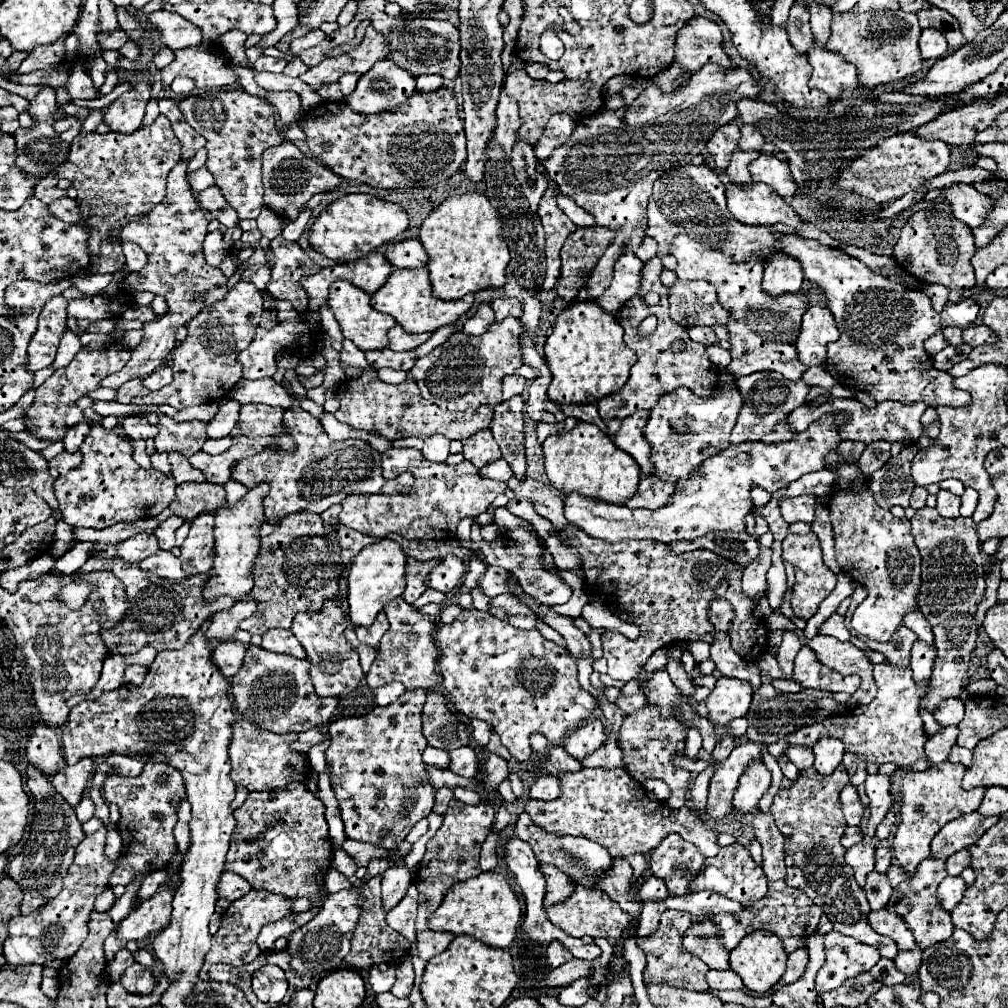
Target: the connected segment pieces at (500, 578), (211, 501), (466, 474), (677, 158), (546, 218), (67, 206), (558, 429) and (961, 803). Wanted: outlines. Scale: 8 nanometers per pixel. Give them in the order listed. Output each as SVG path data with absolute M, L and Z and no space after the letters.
M487 567L485 573L479 577L477 585L479 589L487 595L487 597L495 597L495 595L501 595L505 591L509 591L507 583L505 583L505 577L507 577L507 571L501 569L501 567Z
M181 483L177 485L177 497L169 509L185 521L195 519L201 513L215 513L227 507L223 485L213 483Z
M387 449L381 453L382 475L387 480L393 480L404 472L415 477L413 491L409 495L387 495L387 493L351 493L343 499L343 511L339 521L359 533L383 539L389 533L399 533L405 539L447 539L455 537L457 523L463 517L477 517L489 509L493 499L499 493L505 493L507 485L503 481L483 479L479 471L463 461L459 465L433 463L427 461L417 449Z
M709 63L701 67L701 71L693 73L693 79L685 83L685 87L679 87L675 93L665 95L657 85L649 81L649 87L629 105L617 111L601 109L589 119L583 119L575 129L573 135L549 155L549 159L541 161L545 173L551 181L555 181L559 193L571 197L575 205L579 205L583 211L591 213L597 219L597 225L607 227L615 233L613 243L605 251L605 255L599 259L593 275L587 281L587 299L597 299L611 283L613 279L613 263L621 255L621 247L625 245L625 251L637 251L645 237L647 227L647 199L651 197L651 189L655 179L659 179L667 169L677 165L687 165L691 159L699 153L705 153L705 143L709 141L707 133L713 133L717 127L723 127L731 123L737 117L737 103L739 99L755 99L763 87L753 79L747 67L731 67L727 71L721 71L717 63Z
M549 187L545 191L545 195L541 197L537 215L539 215L541 225L545 227L545 235L547 235L547 247L545 247L547 271L545 271L545 281L543 281L541 289L549 291L555 287L557 277L559 277L559 267L561 267L559 251L561 251L565 239L577 229L577 225L559 209L557 193L553 191L553 187Z
M69 197L57 199L55 203L49 205L49 209L51 209L51 213L53 213L55 217L59 217L61 221L67 221L67 223L77 223L77 219L81 219L77 201L75 201L75 199L69 199Z
M567 417L563 423L551 423L551 425L549 423L539 423L537 425L537 439L539 439L539 443L543 443L551 435L567 433L575 423L577 423L577 419L573 419L573 417Z
M943 761L923 773L917 773L917 771L905 773L901 809L899 809L899 825L897 825L897 833L893 839L893 851L895 851L897 865L901 865L907 871L907 877L911 877L917 865L929 857L931 853L929 843L945 823L965 813L973 813L981 805L985 789L965 791L961 787L963 775L965 775L965 767L951 763L951 761Z

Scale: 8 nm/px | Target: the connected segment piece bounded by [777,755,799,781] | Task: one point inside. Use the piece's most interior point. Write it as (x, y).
(788, 769)

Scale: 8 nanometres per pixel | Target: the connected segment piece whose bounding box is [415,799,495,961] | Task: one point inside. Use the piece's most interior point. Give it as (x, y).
(452, 855)

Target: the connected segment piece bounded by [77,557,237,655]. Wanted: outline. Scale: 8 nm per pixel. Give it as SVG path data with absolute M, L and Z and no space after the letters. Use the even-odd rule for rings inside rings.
M89 557L83 569L77 571L77 575L91 573L91 571L111 571L113 575L117 575L117 579L125 581L125 589L129 597L127 617L115 629L101 633L109 653L113 655L117 653L129 655L143 649L145 645L151 645L157 651L181 649L189 641L189 637L197 631L197 627L201 627L201 623L209 619L209 615L229 609L237 603L235 599L213 599L213 603L205 603L205 599L201 599L201 591L205 589L205 583L209 581L207 573L189 575L183 581L173 583L169 579L161 579L161 577L151 575L149 571L143 571L137 565L125 563L123 559L111 561L111 559Z

